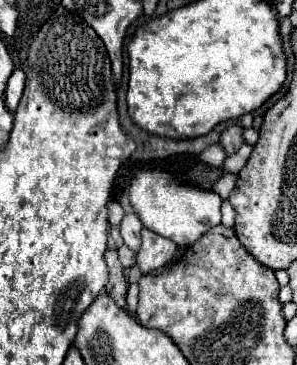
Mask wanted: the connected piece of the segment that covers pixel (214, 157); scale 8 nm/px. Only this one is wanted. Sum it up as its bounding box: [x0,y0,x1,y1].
[199,145,225,167]

